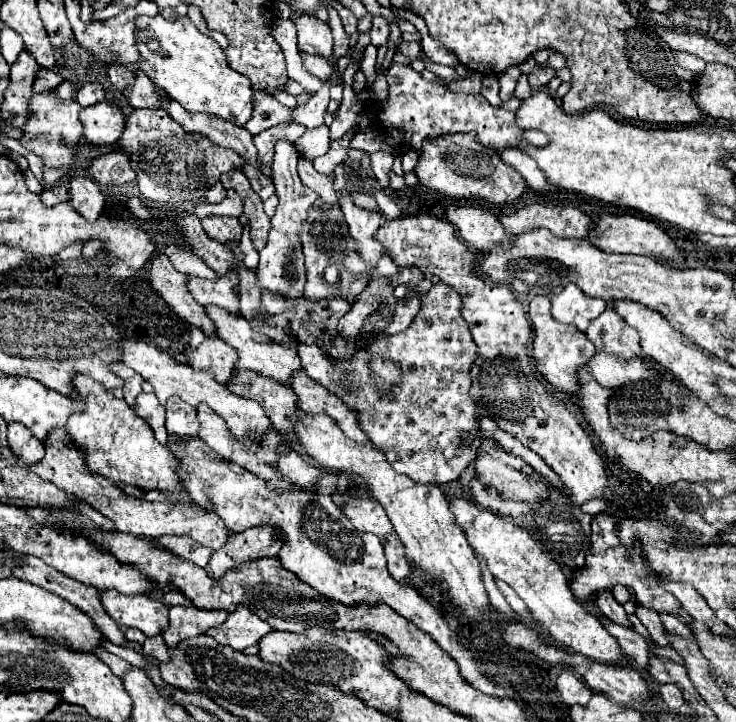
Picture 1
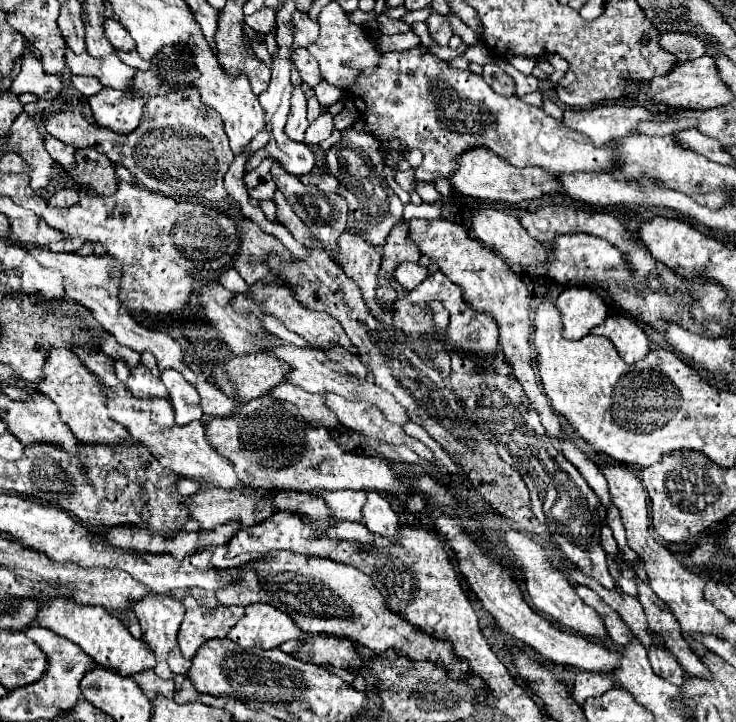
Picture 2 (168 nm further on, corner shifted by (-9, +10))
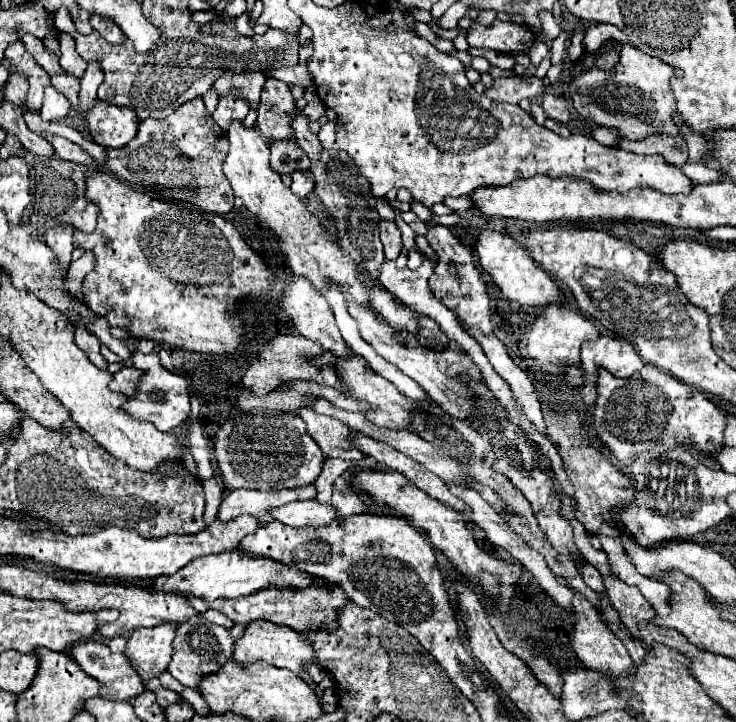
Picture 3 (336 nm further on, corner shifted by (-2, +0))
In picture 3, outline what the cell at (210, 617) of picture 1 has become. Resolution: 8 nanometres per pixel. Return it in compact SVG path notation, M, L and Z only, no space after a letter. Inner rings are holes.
M194 616L190 622L184 622L182 626L176 628L176 638L174 638L174 656L168 666L168 672L184 686L198 690L198 680L204 678L206 674L216 674L222 670L222 666L232 660L232 650L234 642L242 636L242 626L234 628L222 628L216 624L206 622L202 616Z

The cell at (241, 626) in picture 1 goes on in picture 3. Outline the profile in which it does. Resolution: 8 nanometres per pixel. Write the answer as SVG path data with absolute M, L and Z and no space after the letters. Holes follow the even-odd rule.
M254 620L252 624L246 626L244 634L238 638L236 646L234 646L234 660L238 662L258 662L264 660L276 668L288 668L294 670L294 674L298 674L302 680L306 680L310 686L314 686L312 678L308 674L302 672L302 668L306 664L314 662L314 650L312 646L290 626L278 626L278 624L270 624L266 620Z

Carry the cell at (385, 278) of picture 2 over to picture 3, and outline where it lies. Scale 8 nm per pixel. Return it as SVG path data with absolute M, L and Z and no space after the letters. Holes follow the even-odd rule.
M380 218L378 230L380 230L380 240L384 244L386 260L396 260L400 256L400 250L402 250L402 238L400 238L400 230L398 230L396 222Z

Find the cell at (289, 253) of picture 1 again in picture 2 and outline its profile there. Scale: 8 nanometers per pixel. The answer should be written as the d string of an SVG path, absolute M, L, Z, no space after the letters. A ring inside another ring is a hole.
M295 88L293 96L291 96L291 112L287 116L285 134L291 140L301 142L307 126L309 126L309 122L307 122L307 98L305 98L305 94L303 94L301 88Z

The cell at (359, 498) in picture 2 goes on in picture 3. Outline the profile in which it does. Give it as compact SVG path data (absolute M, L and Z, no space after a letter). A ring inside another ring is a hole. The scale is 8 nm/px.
M304 500L304 502L292 502L280 508L272 508L270 516L274 520L280 520L286 526L326 526L332 522L332 518L338 516L334 506L320 504L318 500Z

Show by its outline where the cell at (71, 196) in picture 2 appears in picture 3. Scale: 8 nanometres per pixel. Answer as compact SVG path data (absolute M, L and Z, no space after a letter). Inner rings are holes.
M46 230L44 234L46 246L56 254L58 266L64 272L70 266L70 256L72 256L72 232L70 230Z

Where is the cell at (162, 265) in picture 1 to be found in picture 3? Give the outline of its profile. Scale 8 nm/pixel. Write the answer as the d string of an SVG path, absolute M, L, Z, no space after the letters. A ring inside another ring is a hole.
M276 336L274 340L268 342L268 346L262 350L262 354L256 360L252 360L252 364L248 366L242 382L256 396L264 396L264 394L268 394L272 390L278 390L280 386L284 386L284 384L288 384L292 380L304 380L304 382L314 380L314 382L318 382L322 386L332 386L338 392L344 392L344 386L342 386L342 382L340 382L340 378L336 374L336 366L332 366L332 364L326 364L322 368L312 366L312 358L320 356L322 352L324 352L322 346L310 342L310 340L302 338L302 336Z

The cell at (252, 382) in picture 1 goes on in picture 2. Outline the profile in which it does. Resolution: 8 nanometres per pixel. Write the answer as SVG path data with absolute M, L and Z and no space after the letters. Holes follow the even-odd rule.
M285 382L285 384L277 384L271 390L271 396L281 402L289 402L289 404L297 406L303 420L313 426L321 426L321 428L329 428L329 430L341 428L335 412L327 408L323 394L311 394L311 392L305 392L303 388L297 388L295 384Z

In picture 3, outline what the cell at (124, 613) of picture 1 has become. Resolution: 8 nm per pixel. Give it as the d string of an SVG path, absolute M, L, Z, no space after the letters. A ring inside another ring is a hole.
M154 626L154 630L134 630L128 638L124 656L142 680L162 674L172 660L172 640L176 626Z

